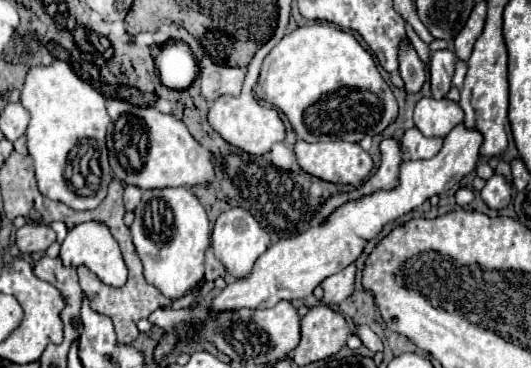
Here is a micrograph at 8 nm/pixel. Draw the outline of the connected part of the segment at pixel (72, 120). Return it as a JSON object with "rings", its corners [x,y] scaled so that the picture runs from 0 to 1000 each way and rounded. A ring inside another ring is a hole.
{"rings":[[[102,160],[94,177],[64,177],[56,182],[45,236],[41,236],[41,285],[56,302],[56,334],[49,351],[53,378],[53,416],[68,454],[68,492],[79,530],[90,541],[117,546],[132,557],[136,568],[177,568],[192,552],[200,535],[207,500],[207,465],[196,470],[196,492],[185,514],[185,535],[147,535],[139,519],[128,514],[128,497],[121,486],[121,454],[128,410],[154,378],[173,372],[188,389],[196,389],[200,340],[207,334],[207,318],[196,291],[196,264],[185,253],[169,226],[143,209],[143,198],[132,188],[124,166]]]}

